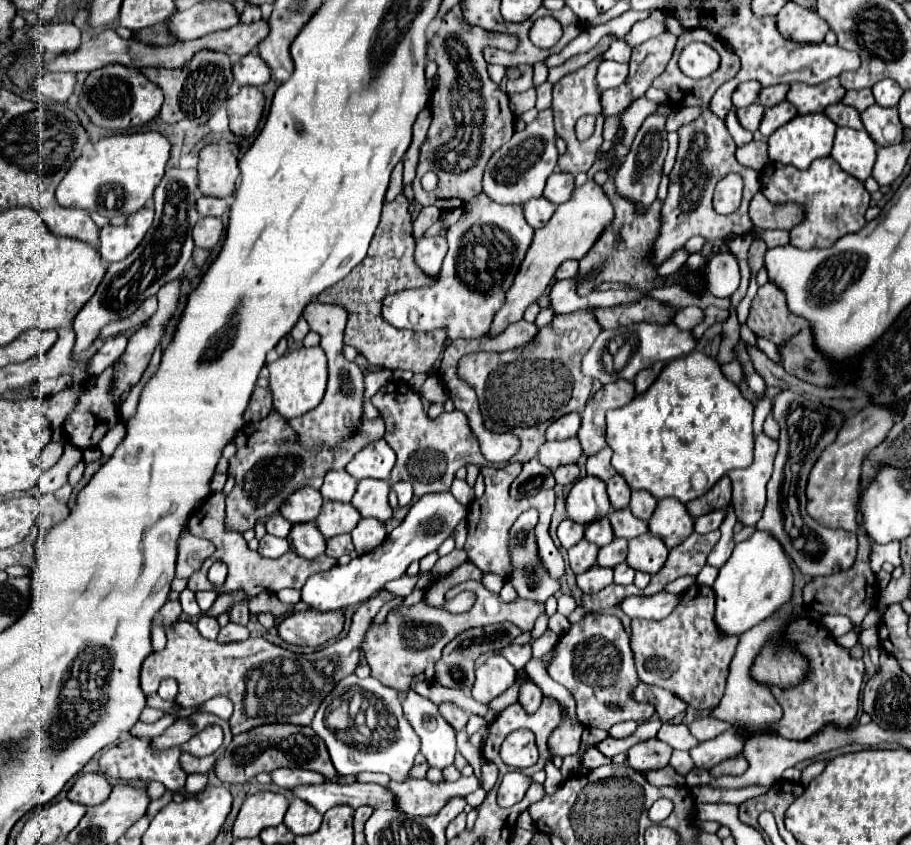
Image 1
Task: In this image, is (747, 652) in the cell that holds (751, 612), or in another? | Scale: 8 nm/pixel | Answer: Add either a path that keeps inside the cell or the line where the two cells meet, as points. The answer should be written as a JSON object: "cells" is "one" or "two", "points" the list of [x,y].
{"cells":"two","points":[[739,636],[742,635],[742,633],[748,631],[748,629],[755,627],[758,623],[764,621],[764,619],[767,619],[769,616],[772,616]]}

